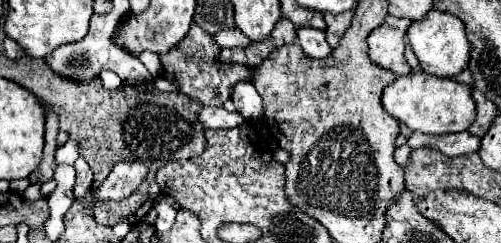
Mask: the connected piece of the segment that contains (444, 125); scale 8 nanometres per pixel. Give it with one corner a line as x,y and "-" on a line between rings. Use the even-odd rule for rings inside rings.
412,72
410,76
396,78
382,94
384,110
398,122
404,122
412,130
424,134
448,134
464,132
476,118
476,104
468,84
460,84
452,78
438,78
426,72

